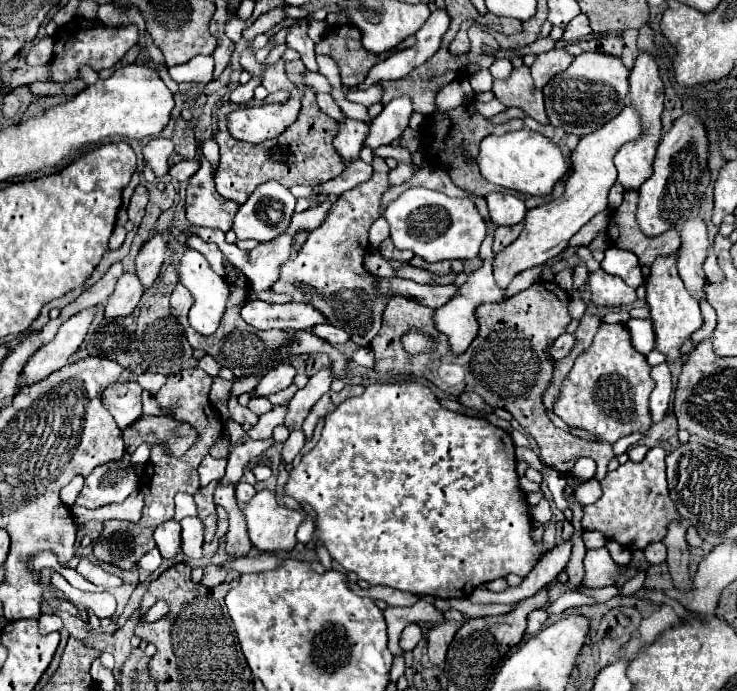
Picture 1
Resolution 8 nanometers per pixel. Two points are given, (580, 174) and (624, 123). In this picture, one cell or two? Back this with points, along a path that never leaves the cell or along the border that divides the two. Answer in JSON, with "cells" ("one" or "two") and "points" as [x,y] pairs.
{"cells":"one","points":[[600,146]]}

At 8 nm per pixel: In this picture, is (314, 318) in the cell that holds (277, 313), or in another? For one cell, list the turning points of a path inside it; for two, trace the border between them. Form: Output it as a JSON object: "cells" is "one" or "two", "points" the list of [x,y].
{"cells":"one","points":[[295,311]]}

